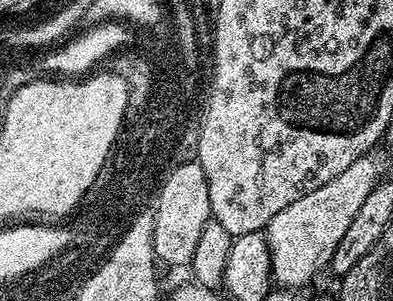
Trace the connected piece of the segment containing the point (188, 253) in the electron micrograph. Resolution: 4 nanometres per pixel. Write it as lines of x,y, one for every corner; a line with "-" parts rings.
185,161
173,169
172,180
165,186
164,196
158,197
158,207
153,215
157,262
190,266
203,228
210,220
213,220
213,216
210,187
206,187
206,171
202,171
199,161

